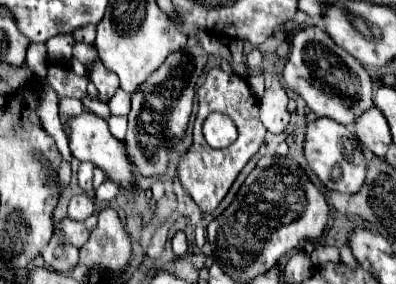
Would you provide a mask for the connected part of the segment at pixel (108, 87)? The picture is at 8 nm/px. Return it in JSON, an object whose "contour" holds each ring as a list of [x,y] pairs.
{"contour":[[[100,59],[92,61],[92,65],[88,67],[88,77],[90,81],[96,85],[98,89],[98,95],[100,95],[100,101],[108,103],[110,97],[116,93],[118,89],[118,79],[116,75],[112,75],[112,71],[108,71],[104,67],[104,63],[100,63]]]}

